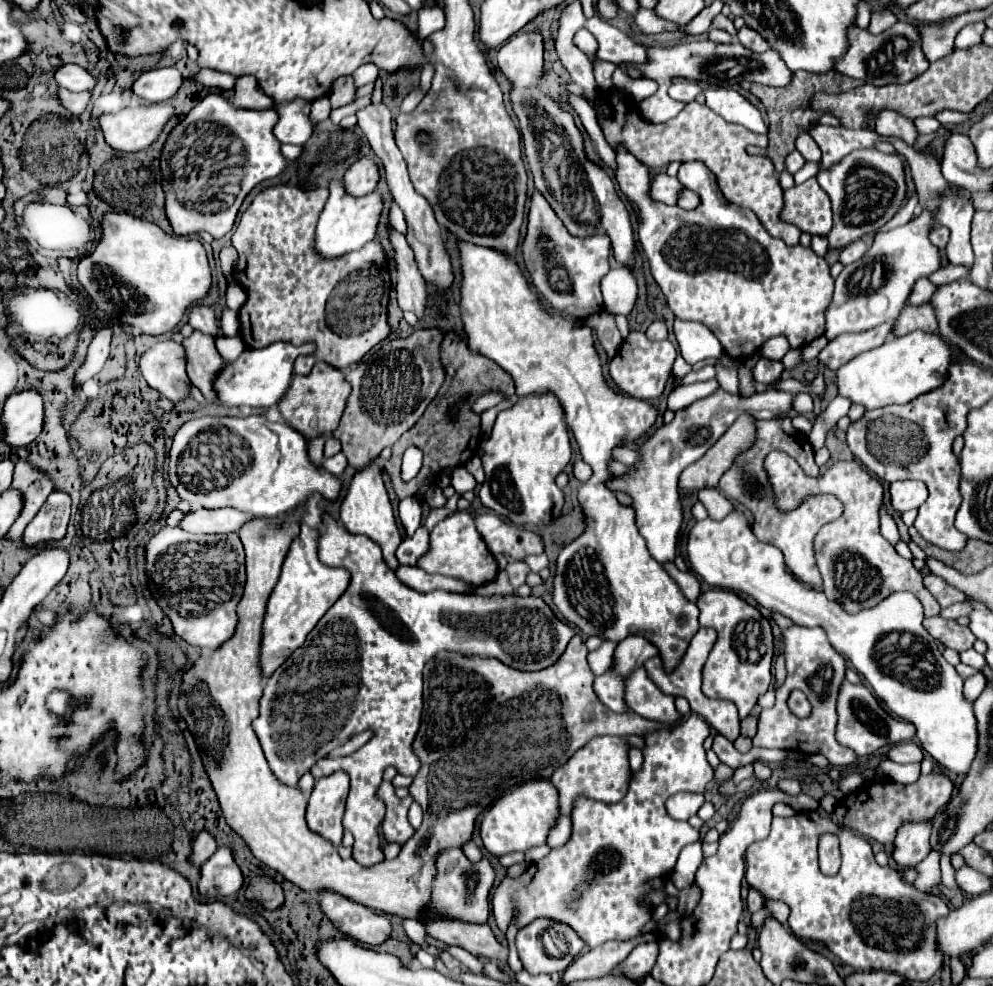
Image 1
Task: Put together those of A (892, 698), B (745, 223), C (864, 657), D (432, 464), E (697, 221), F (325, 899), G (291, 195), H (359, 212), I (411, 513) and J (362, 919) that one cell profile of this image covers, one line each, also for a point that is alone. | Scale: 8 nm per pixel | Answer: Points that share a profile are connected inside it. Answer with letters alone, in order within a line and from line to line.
A C
B E
D
F J
G
H
I

